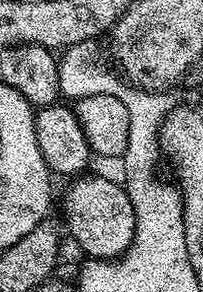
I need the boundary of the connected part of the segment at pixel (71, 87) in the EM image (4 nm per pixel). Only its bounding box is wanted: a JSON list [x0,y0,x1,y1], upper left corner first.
[57,44,183,207]

